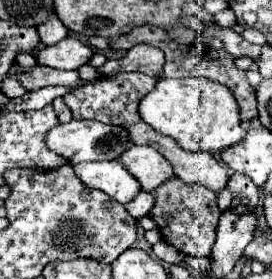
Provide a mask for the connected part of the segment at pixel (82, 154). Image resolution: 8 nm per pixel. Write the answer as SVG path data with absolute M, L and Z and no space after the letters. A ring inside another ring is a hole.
M69 121L53 127L45 135L45 145L51 147L53 153L67 159L71 165L81 161L113 161L129 147L129 135L117 125L103 125L99 121Z

